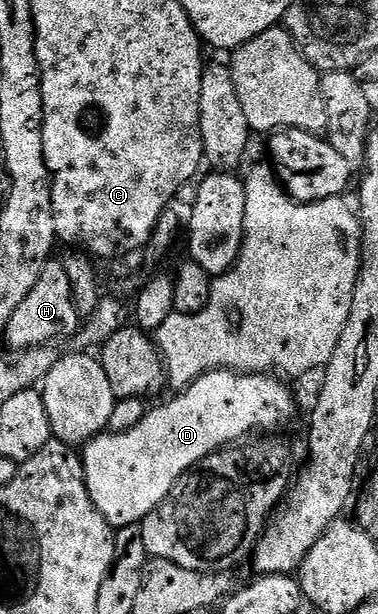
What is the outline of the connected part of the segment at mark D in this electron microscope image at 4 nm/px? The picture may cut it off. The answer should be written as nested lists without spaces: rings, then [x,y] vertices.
[[[210,370],[206,374],[201,374],[198,379],[190,386],[185,387],[181,392],[175,396],[171,402],[166,402],[163,406],[147,409],[144,420],[140,420],[140,424],[136,424],[127,430],[120,430],[117,432],[103,432],[91,442],[85,443],[84,449],[81,451],[82,466],[86,469],[86,487],[88,488],[92,500],[96,504],[98,511],[103,514],[111,526],[121,528],[121,526],[130,526],[141,523],[142,519],[146,518],[152,511],[154,511],[159,504],[172,492],[172,488],[180,481],[186,471],[197,464],[200,460],[204,460],[209,454],[214,454],[231,444],[237,443],[239,440],[245,439],[246,433],[249,430],[258,430],[261,426],[274,426],[278,422],[278,418],[290,418],[294,414],[294,394],[281,382],[281,377],[271,376],[266,372],[239,372],[237,370]]]

